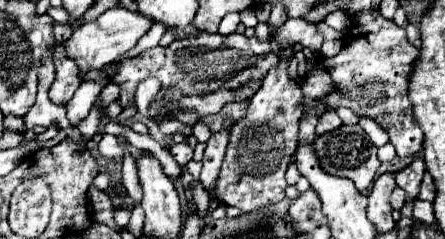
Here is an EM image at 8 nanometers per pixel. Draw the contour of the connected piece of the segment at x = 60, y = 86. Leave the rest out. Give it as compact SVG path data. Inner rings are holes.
M55 45L53 61L55 61L57 77L55 77L55 83L49 89L49 99L53 103L57 103L57 105L67 105L69 99L73 97L75 89L81 83L81 79L79 79L79 67L71 59L65 57L63 45Z

